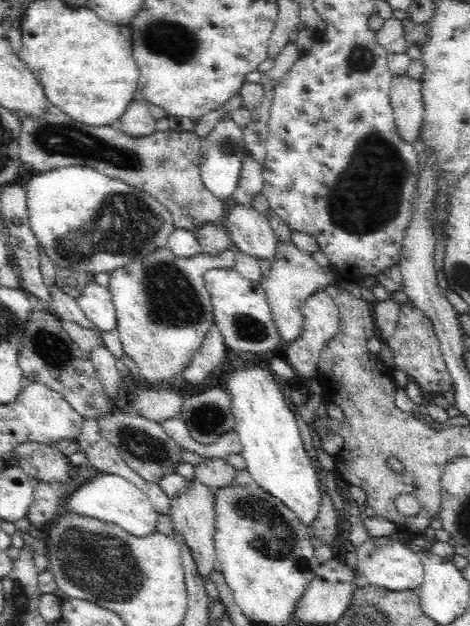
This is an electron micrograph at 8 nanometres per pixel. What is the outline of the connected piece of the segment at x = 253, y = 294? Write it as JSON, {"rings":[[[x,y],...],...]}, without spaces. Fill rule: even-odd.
{"rings":[[[209,268],[202,277],[203,287],[207,292],[211,304],[211,313],[214,316],[214,324],[221,331],[224,344],[228,350],[235,352],[269,352],[277,348],[280,343],[280,335],[273,325],[266,295],[261,287],[255,287],[250,280],[242,278],[234,268]]]}

